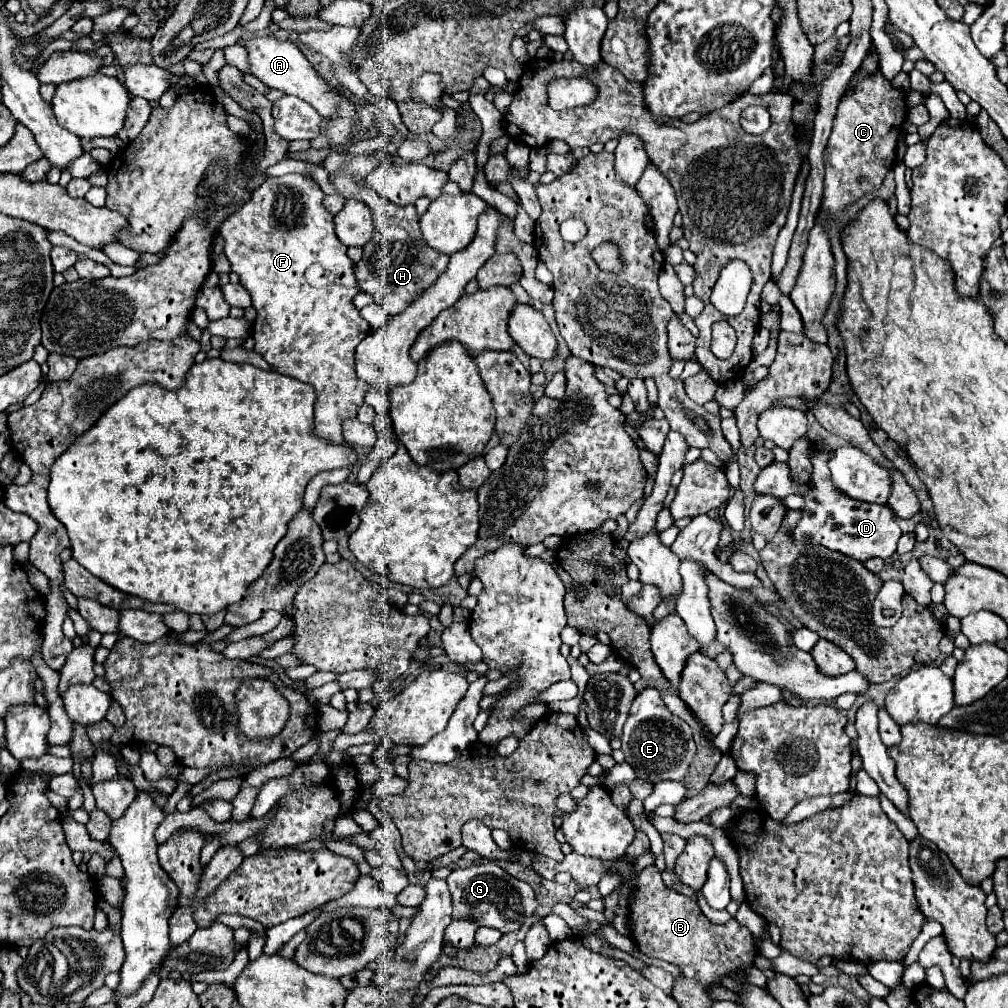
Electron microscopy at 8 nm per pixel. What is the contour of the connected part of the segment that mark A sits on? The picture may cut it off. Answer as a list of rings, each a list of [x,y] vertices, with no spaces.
[[[261,35],[261,37],[251,37],[243,43],[243,47],[247,49],[247,59],[249,59],[249,69],[251,73],[263,81],[265,85],[269,85],[271,89],[279,89],[287,95],[295,95],[305,99],[319,115],[327,115],[333,117],[337,111],[337,103],[333,93],[329,91],[329,83],[323,81],[317,71],[313,69],[313,65],[307,61],[307,57],[301,53],[301,49],[291,43],[291,41],[281,41],[275,35]]]

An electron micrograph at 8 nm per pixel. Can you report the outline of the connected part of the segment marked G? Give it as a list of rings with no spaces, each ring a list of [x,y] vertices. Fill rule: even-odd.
[[[495,863],[471,865],[467,869],[455,869],[449,877],[449,891],[453,901],[453,919],[471,919],[477,927],[491,927],[503,935],[519,931],[523,921],[537,911],[541,905],[535,897],[535,891],[525,881],[519,881],[505,873]]]

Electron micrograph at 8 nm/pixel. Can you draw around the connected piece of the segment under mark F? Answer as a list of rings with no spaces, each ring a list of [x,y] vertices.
[[[283,175],[283,177],[273,177],[273,179],[267,179],[263,185],[259,185],[253,193],[251,193],[251,199],[239,207],[233,215],[229,215],[221,227],[219,227],[219,233],[223,235],[225,239],[225,255],[231,263],[231,271],[235,271],[241,279],[241,285],[247,287],[247,291],[251,293],[251,299],[253,299],[253,307],[257,309],[257,319],[255,319],[255,325],[253,325],[253,339],[255,339],[255,351],[259,355],[265,357],[267,363],[273,365],[275,371],[283,373],[283,375],[289,375],[289,377],[295,377],[299,381],[305,381],[309,385],[315,387],[315,393],[317,393],[317,399],[315,399],[315,435],[319,437],[325,437],[325,439],[331,439],[333,443],[345,443],[343,441],[343,435],[341,435],[341,421],[347,419],[347,417],[353,417],[357,415],[357,407],[363,403],[363,395],[367,391],[367,383],[361,381],[355,373],[355,347],[367,337],[369,333],[369,323],[359,315],[359,311],[353,307],[353,297],[361,291],[357,281],[355,281],[355,275],[353,275],[353,263],[351,259],[347,257],[347,247],[337,239],[335,231],[333,231],[333,215],[323,207],[323,191],[319,189],[319,185],[305,177],[305,175]]]

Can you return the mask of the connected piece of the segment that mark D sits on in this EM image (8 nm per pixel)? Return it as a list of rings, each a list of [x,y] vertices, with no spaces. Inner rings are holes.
[[[817,441],[817,453],[813,455],[813,475],[811,481],[815,483],[815,491],[805,495],[803,517],[793,529],[793,537],[797,543],[819,543],[829,549],[841,551],[857,561],[867,561],[871,557],[889,559],[897,551],[897,541],[901,537],[901,529],[895,523],[895,515],[889,505],[871,505],[863,501],[855,501],[839,491],[835,491],[831,483],[831,475],[827,469],[827,459],[831,457],[831,449],[827,449],[821,441]]]

